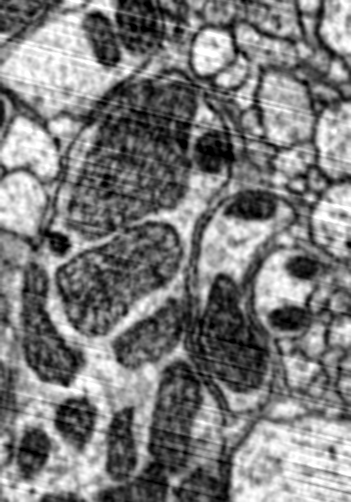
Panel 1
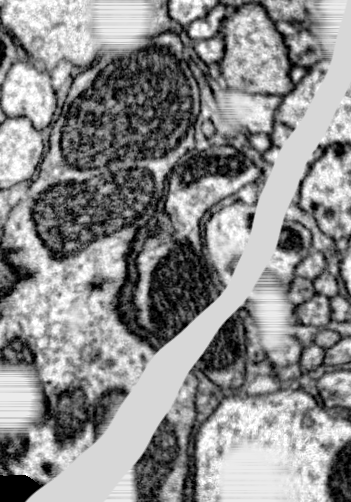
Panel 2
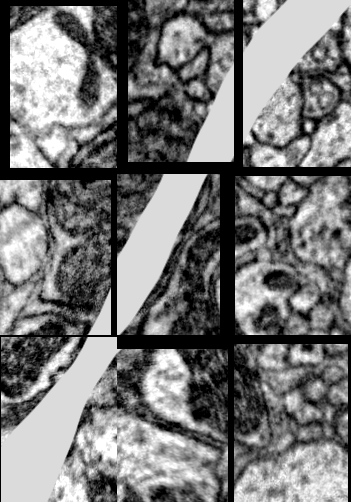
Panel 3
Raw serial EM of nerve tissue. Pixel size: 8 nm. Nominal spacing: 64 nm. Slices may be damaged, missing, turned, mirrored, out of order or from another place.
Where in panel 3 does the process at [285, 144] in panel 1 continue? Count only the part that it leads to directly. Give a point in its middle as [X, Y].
[274, 105]

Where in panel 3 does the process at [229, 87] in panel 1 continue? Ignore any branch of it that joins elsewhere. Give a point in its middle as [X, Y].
[196, 70]

